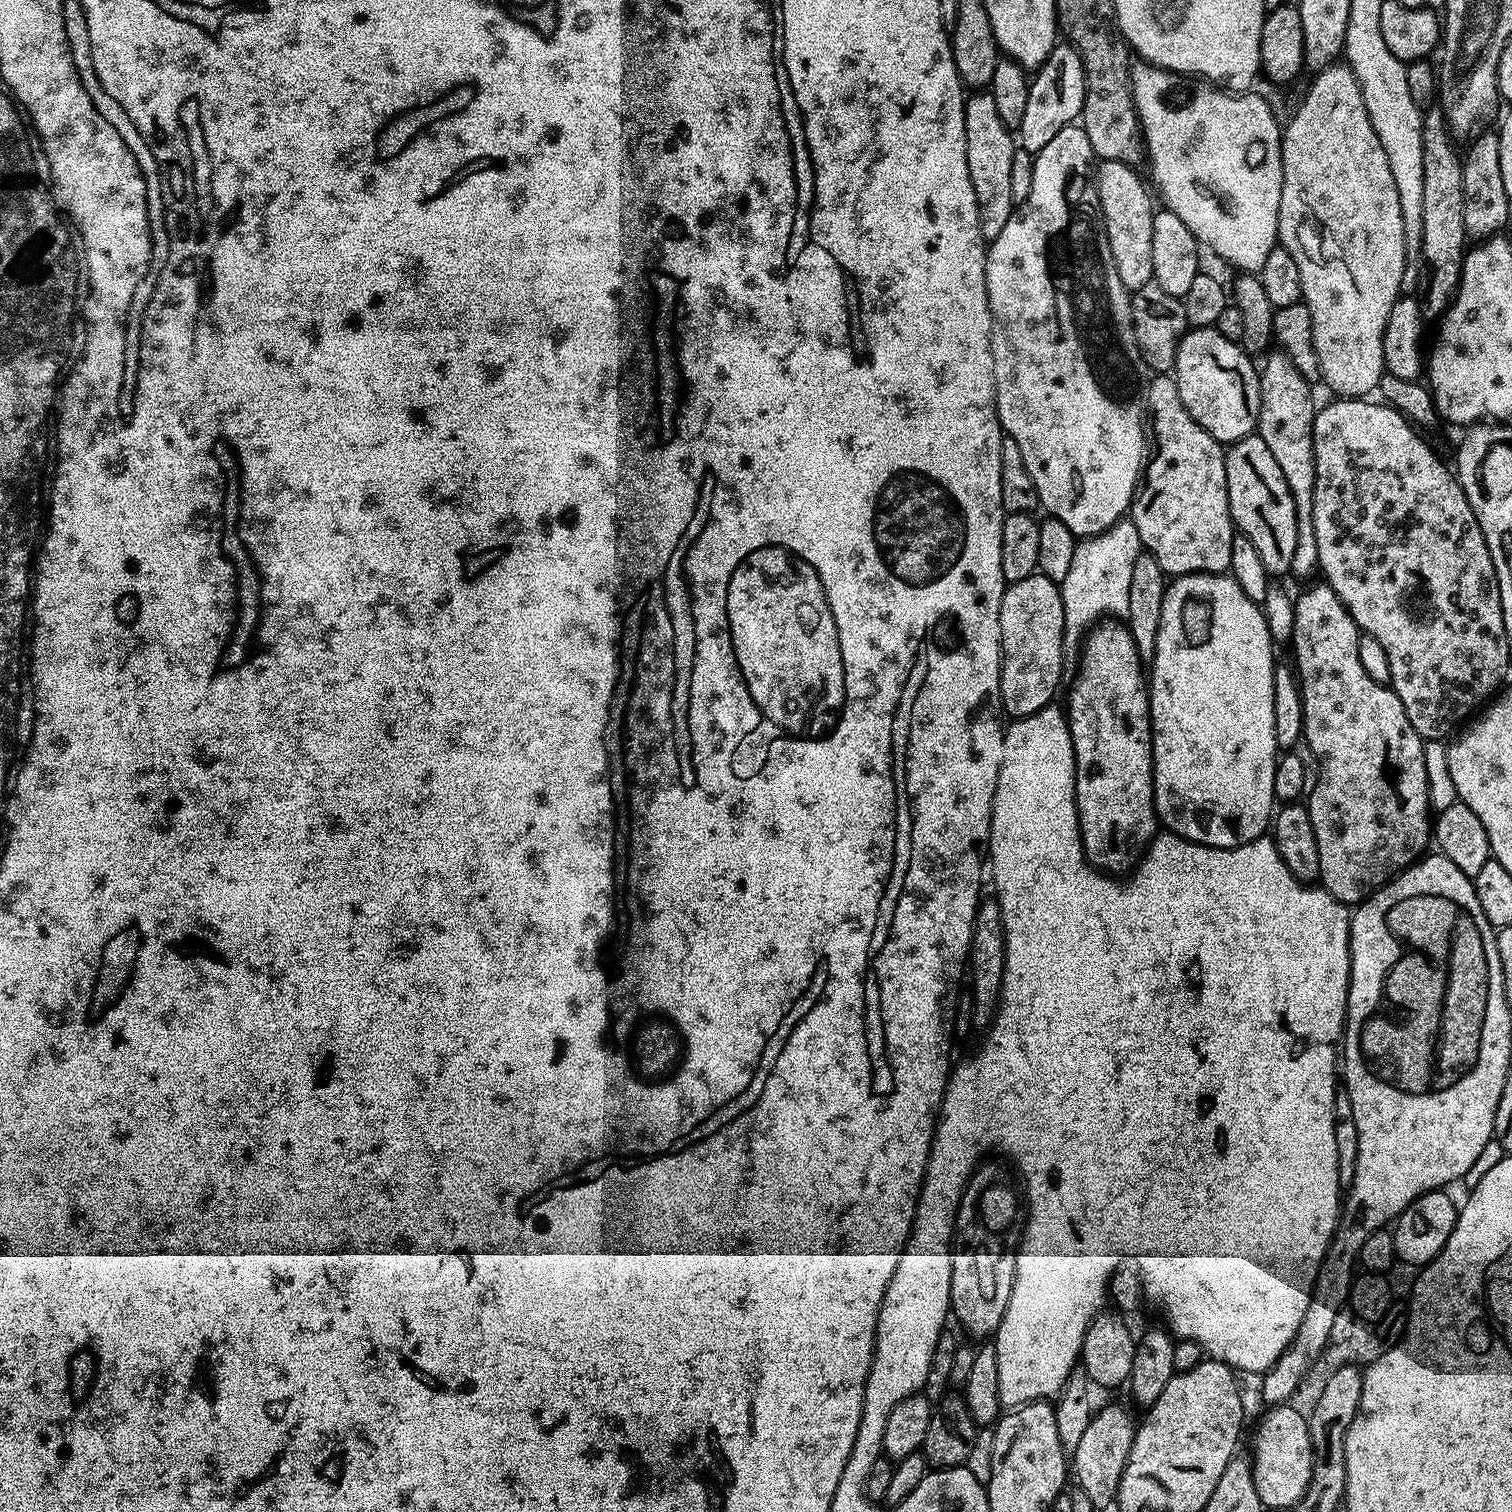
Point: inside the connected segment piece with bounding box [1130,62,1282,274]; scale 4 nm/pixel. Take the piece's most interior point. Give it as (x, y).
(1182, 149)

